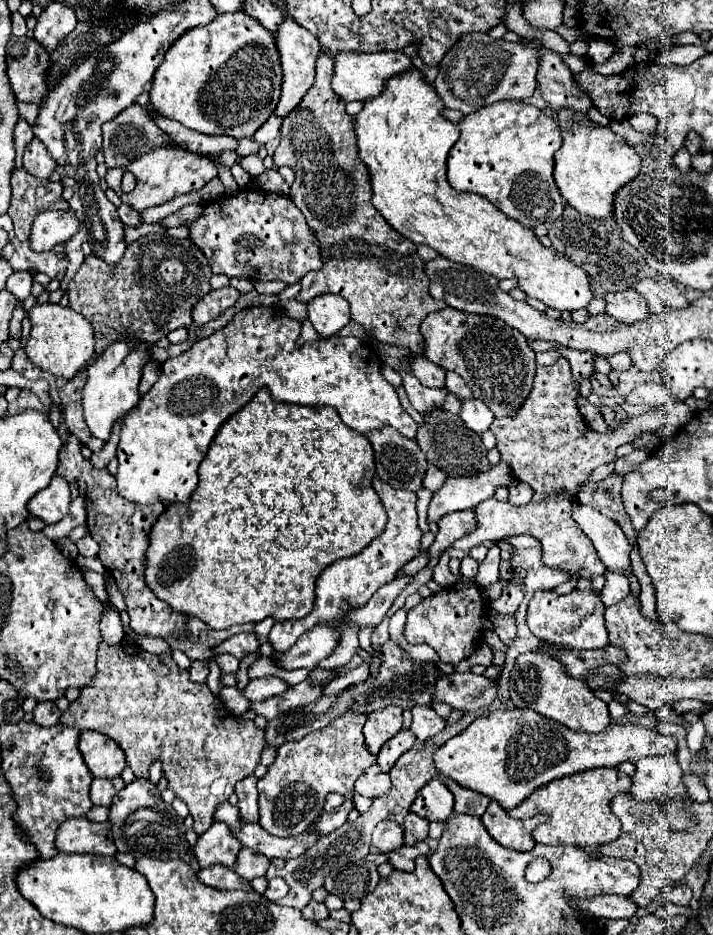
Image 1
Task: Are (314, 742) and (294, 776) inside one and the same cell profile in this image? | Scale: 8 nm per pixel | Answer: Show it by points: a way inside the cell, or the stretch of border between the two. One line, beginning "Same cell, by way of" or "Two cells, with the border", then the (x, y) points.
Same cell, by way of (304, 744), (300, 751)

